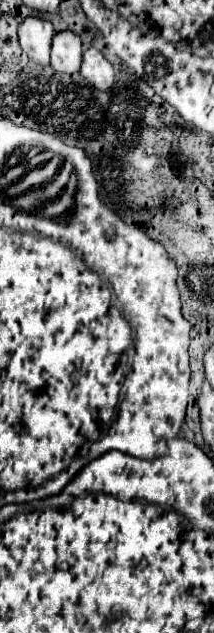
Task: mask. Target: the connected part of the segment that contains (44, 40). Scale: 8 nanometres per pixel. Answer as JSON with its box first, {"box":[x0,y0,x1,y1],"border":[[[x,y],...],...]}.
{"box":[19,17,55,67],"border":[[[27,17],[19,25],[19,41],[21,41],[23,53],[31,61],[35,61],[43,67],[49,65],[49,51],[51,51],[53,37],[55,37],[55,29],[49,21]]]}

